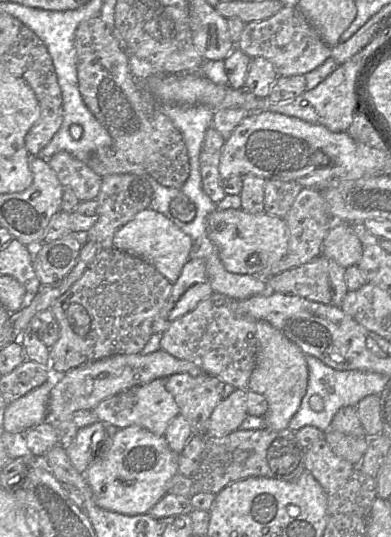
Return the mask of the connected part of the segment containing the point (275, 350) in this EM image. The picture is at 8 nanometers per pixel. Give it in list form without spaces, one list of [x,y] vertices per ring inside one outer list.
[[[267,321],[256,322],[256,366],[250,376],[247,389],[265,397],[268,411],[263,417],[265,428],[281,431],[288,428],[290,420],[300,408],[308,384],[306,355],[281,331]]]

